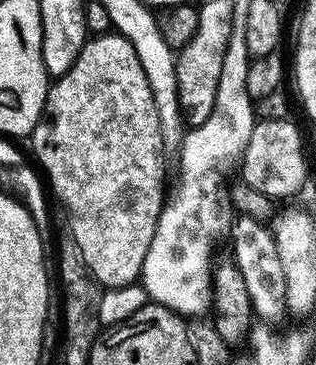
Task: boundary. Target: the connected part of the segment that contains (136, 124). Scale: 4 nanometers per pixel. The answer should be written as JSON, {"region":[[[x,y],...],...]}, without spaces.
{"region":[[[116,32],[88,37],[87,43],[83,45],[77,56],[77,60],[73,60],[69,72],[58,75],[48,85],[43,114],[39,118],[34,132],[29,135],[30,142],[32,148],[35,149],[35,158],[39,161],[40,167],[38,166],[38,169],[42,171],[49,183],[50,193],[54,197],[56,194],[67,205],[67,218],[71,221],[69,237],[77,244],[91,277],[99,283],[100,287],[109,290],[136,285],[140,281],[143,272],[145,252],[149,252],[149,244],[153,244],[153,232],[157,232],[157,220],[163,211],[165,201],[163,181],[167,178],[167,162],[163,159],[165,151],[163,137],[161,136],[161,124],[157,120],[157,104],[153,104],[153,92],[149,88],[149,80],[145,80],[145,71],[141,68],[141,63],[133,50],[133,45],[129,44],[129,40]]]}

